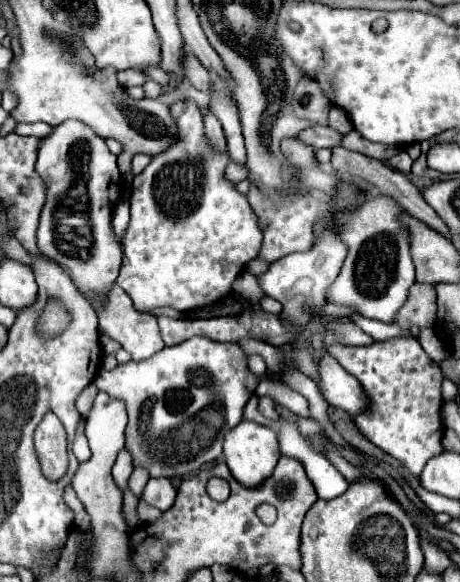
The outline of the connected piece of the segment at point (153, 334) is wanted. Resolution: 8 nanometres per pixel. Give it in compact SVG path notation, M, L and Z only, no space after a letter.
M113 285L113 289L107 295L107 301L105 301L103 309L97 307L97 315L99 315L99 331L109 335L111 339L119 341L123 345L123 349L131 355L133 361L145 361L165 347L165 343L159 335L157 317L137 311L131 303L131 297L119 285Z

